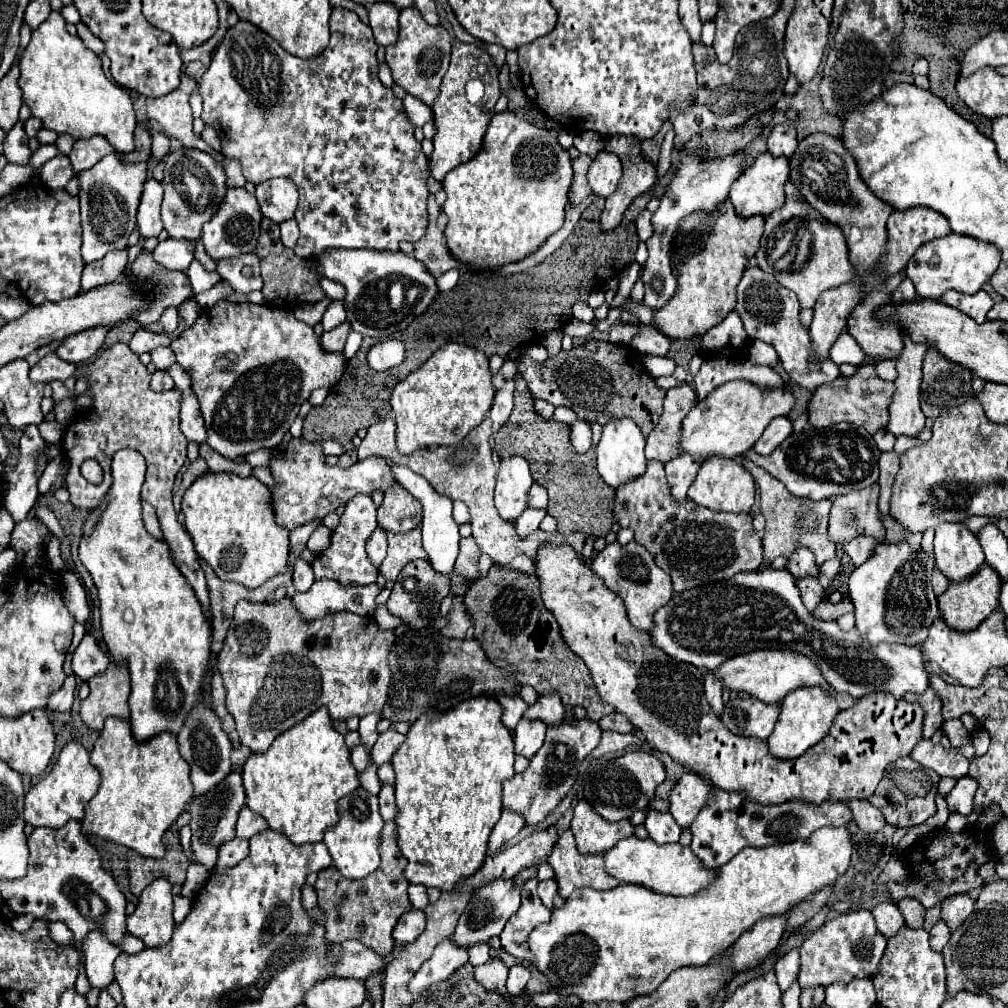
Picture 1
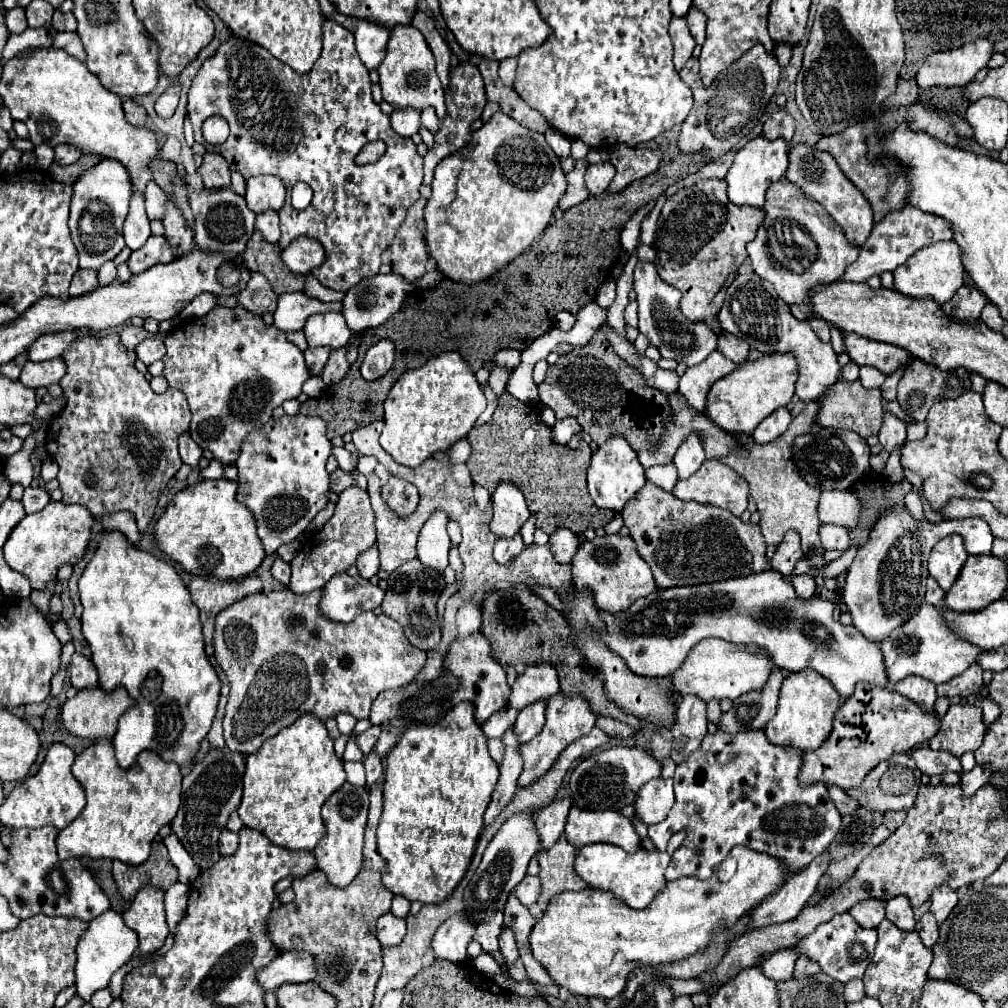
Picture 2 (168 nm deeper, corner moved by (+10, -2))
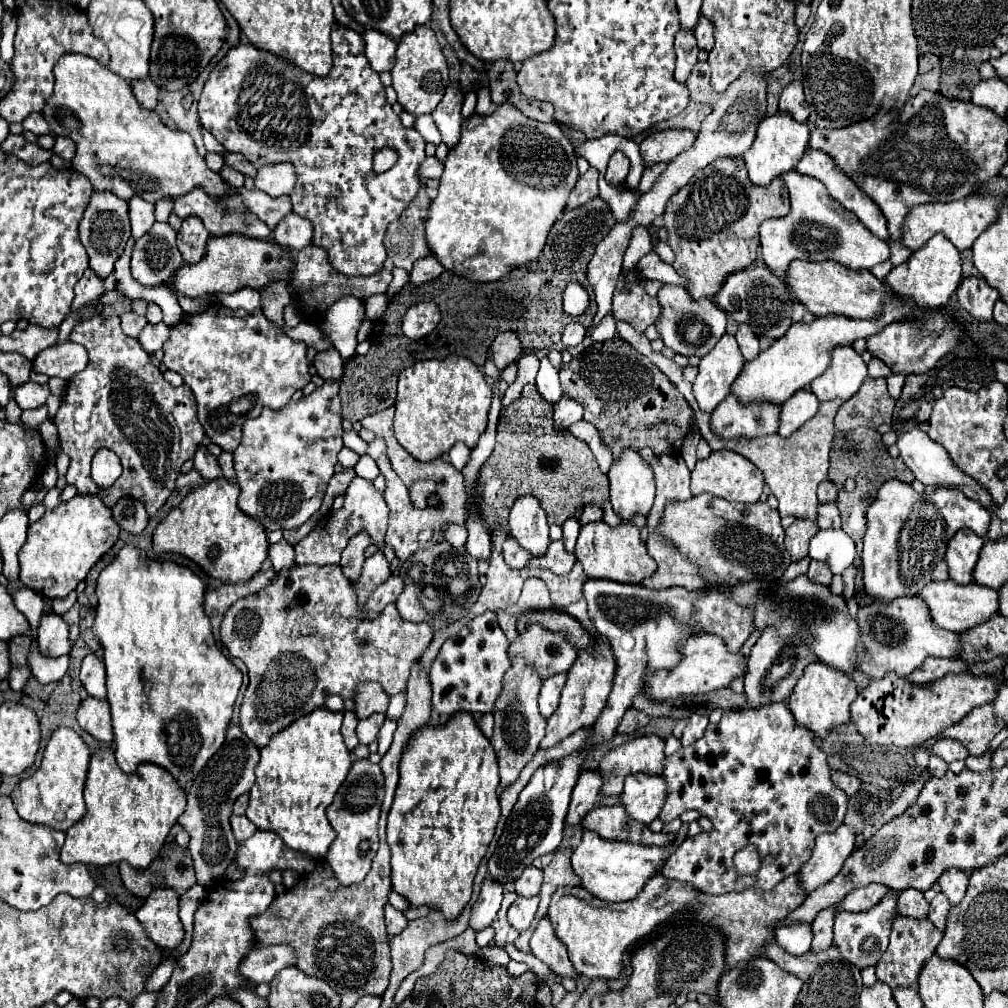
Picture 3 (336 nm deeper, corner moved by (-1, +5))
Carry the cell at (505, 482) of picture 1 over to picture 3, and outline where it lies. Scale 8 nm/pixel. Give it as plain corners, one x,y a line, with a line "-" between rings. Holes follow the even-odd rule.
521,496
509,512
511,536
531,554
543,556
549,546
549,524
539,500
533,496

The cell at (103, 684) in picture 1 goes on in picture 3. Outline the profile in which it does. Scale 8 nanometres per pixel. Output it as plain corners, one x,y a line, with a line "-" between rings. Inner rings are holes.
87,698
81,702
79,712
77,712
79,726
89,732
93,738
101,742
111,742
113,732
111,732
111,716
109,716
109,704
107,700
99,698

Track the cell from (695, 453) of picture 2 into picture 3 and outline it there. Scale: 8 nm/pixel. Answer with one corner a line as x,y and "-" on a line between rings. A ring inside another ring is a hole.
729,394
711,414
711,428
719,436
767,436
779,428
779,404
741,402

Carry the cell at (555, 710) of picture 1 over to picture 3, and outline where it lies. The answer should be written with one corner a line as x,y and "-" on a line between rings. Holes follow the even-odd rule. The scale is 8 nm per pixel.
533,622
511,642
509,656
515,658
517,654
533,662
545,680
547,676
567,672
577,658
577,648
571,646
565,632
551,632
543,624

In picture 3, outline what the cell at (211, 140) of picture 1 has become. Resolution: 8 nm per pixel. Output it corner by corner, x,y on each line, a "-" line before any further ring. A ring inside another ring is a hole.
223,166
223,170
221,170
221,178
223,178
227,184
235,186
235,188
241,188
241,186
243,186
243,180
245,180
245,176
243,176
241,172
237,172
237,170
229,168
229,166

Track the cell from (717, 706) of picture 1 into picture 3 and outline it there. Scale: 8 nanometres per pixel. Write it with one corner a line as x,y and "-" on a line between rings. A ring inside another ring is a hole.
703,714
691,716
689,722
687,722
687,726
685,726
685,730
683,730
681,746
689,746
689,744
693,744
699,736
703,736
707,724
709,724
709,718
707,718
707,716
703,716

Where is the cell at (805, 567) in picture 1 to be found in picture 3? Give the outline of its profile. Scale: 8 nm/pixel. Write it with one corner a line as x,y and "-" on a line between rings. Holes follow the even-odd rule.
795,520
785,530
785,548
791,554
791,560
797,562
809,554
809,540
819,532
819,526
811,520

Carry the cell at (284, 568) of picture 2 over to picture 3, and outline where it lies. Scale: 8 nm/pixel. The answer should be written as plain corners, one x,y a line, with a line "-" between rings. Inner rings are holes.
279,540
277,544
271,544
271,546
269,546
267,558
271,560
275,572
281,572
283,568
291,568
291,564
295,564
293,546
287,544
285,540

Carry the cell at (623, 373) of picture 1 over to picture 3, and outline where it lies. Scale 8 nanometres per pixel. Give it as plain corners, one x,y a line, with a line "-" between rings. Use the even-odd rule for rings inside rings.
619,336
589,346
587,356
573,358
571,364
559,370
559,378
563,392
575,396
575,400
583,404
583,420
597,428
613,460
619,460
621,452
627,448
641,450
649,446
655,454
681,452
683,440
695,420
691,406
647,356
635,352
635,348
-
615,436
619,436
619,440
615,440

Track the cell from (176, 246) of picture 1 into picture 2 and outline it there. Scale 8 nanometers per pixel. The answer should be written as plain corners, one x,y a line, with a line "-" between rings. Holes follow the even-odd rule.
150,237
144,247
132,251
132,255
128,259
128,267
136,275
136,273
146,271
148,267
154,267
158,263
170,263
174,259
176,257
174,257
166,237

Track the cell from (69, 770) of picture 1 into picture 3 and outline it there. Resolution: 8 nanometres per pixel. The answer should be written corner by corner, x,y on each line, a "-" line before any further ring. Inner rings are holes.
71,728
55,730
43,752
43,762
39,770
33,776
23,778
11,792
11,800
15,804
17,814
33,824
45,824
63,832
69,830
85,814
83,784
89,768
89,758
91,752
75,730

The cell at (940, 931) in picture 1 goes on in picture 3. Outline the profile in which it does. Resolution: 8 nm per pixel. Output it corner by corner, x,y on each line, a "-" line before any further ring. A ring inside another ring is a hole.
937,894
933,900
931,900
931,908
929,908
929,920
939,928
939,930
945,930
945,920
947,920
947,912
949,912
951,904
947,900
945,894

